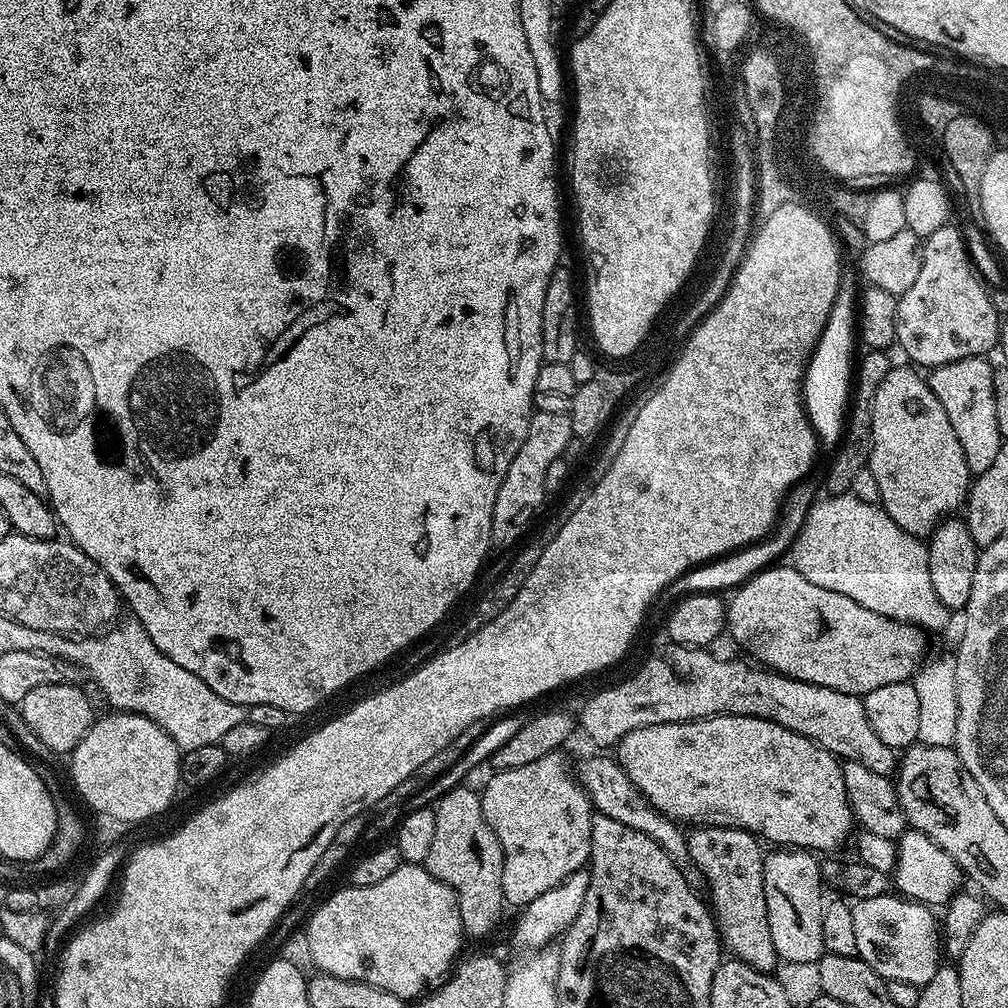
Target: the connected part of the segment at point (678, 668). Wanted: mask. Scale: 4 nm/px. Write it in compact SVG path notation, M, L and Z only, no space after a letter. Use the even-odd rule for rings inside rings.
M671 642L665 643L665 648L661 652L656 652L625 684L616 684L613 688L604 688L588 705L584 708L584 713L578 716L578 724L584 732L596 744L601 744L601 749L608 750L608 747L619 745L620 739L626 734L630 734L634 730L638 730L642 726L654 726L655 724L673 724L674 722L682 722L684 720L706 720L709 716L753 716L754 718L762 718L763 720L773 720L778 726L786 726L786 730L794 730L798 734L802 734L806 738L810 738L818 746L822 746L827 752L839 758L844 762L858 762L862 766L866 766L866 770L874 770L874 774L882 774L891 777L898 768L898 752L886 742L882 742L882 738L876 736L876 731L870 726L868 715L866 714L866 706L863 699L854 694L842 694L842 690L830 690L826 686L818 686L817 684L807 684L801 680L795 680L789 676L782 675L781 672L773 672L763 666L753 666L751 663L743 664L740 660L723 660L720 656L715 656L712 650L708 648L687 648L681 644Z

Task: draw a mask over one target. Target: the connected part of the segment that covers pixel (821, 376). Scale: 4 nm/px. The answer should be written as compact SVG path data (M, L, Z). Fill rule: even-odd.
M850 260L843 261L840 265L840 276L838 294L835 295L834 306L831 307L827 324L823 328L819 342L808 360L807 370L804 372L804 406L808 415L808 420L815 431L817 439L824 447L837 447L843 439L843 431L846 427L846 413L852 396L852 381L854 378L854 342L856 343L856 309L858 306L858 288L856 284L860 282L860 275L857 265Z

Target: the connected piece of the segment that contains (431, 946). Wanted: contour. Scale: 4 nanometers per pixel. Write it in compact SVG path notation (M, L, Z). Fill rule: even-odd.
M404 862L390 878L382 878L382 882L374 882L374 886L347 887L338 889L329 900L322 901L316 913L306 920L308 956L323 975L378 986L390 994L398 994L405 1002L427 993L437 981L449 975L454 961L461 955L462 941L460 911L450 886L430 875L423 864Z

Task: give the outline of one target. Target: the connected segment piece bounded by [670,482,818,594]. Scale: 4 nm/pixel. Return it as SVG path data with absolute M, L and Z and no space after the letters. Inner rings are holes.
M801 482L796 484L793 488L788 491L787 496L784 498L784 503L780 510L780 519L776 522L776 527L768 533L767 536L762 540L757 540L754 544L749 544L747 548L742 548L734 552L729 552L728 555L719 557L714 560L708 561L706 564L701 564L695 568L689 568L679 580L675 580L670 586L671 591L680 593L676 594L691 594L693 592L710 592L713 594L723 593L723 588L727 590L735 590L740 587L741 584L752 579L757 572L763 572L765 568L775 565L776 560L780 555L787 553L791 549L792 544L798 538L798 534L802 530L802 526L806 522L808 517L808 511L811 510L814 501L817 499L818 493L808 485L808 482Z

